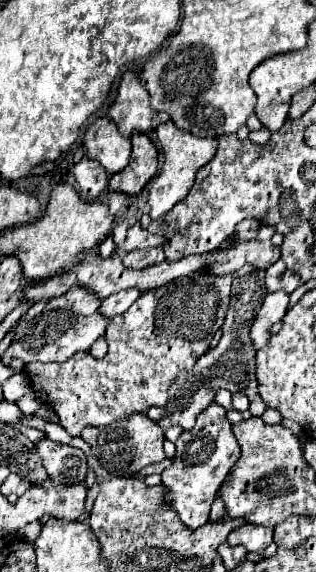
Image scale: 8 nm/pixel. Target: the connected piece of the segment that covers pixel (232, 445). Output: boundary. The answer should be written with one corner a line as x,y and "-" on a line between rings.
211,403
199,417
193,429
183,431
175,441
177,451
169,469
161,473
165,487
165,499
171,503
171,509
177,513
181,523
187,529
199,529
209,521
211,503
225,481
231,467
237,463
241,451
231,433
231,423
225,417
225,409
217,403

